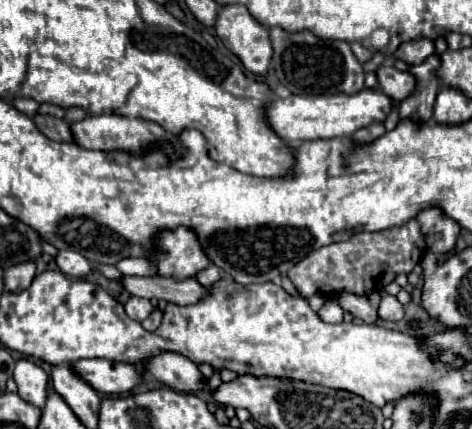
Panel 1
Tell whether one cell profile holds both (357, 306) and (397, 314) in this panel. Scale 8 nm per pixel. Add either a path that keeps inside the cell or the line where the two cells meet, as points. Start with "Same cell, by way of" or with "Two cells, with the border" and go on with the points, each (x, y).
Two cells, with the border (380, 318), (378, 310), (379, 305), (381, 303), (382, 293)

